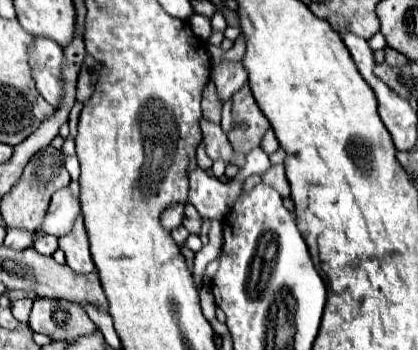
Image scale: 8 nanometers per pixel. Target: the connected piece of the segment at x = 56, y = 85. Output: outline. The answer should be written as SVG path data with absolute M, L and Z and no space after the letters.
M37 36L29 64L33 68L33 78L35 78L39 94L53 108L59 108L65 100L65 94L63 94L65 92L65 84L63 84L65 54L63 54L63 48L59 44L55 44L53 40Z

